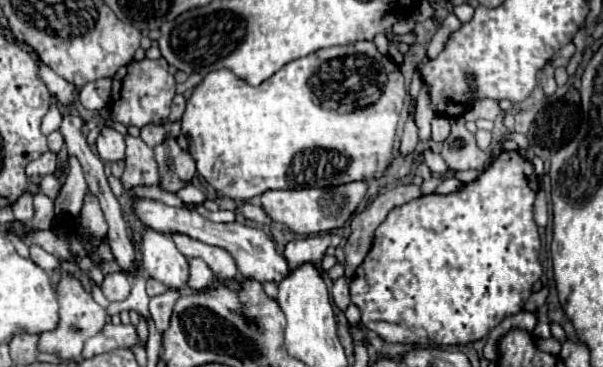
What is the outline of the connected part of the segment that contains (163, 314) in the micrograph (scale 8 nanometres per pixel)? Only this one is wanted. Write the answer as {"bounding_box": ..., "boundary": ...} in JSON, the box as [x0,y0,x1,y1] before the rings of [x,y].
{"bounding_box":[150,287,180,333],"boundary":[[[170,287],[166,293],[162,295],[156,295],[150,299],[150,317],[154,319],[156,323],[156,329],[162,333],[166,327],[168,327],[168,321],[170,321],[170,311],[176,303],[180,295],[180,289],[176,287]]]}

